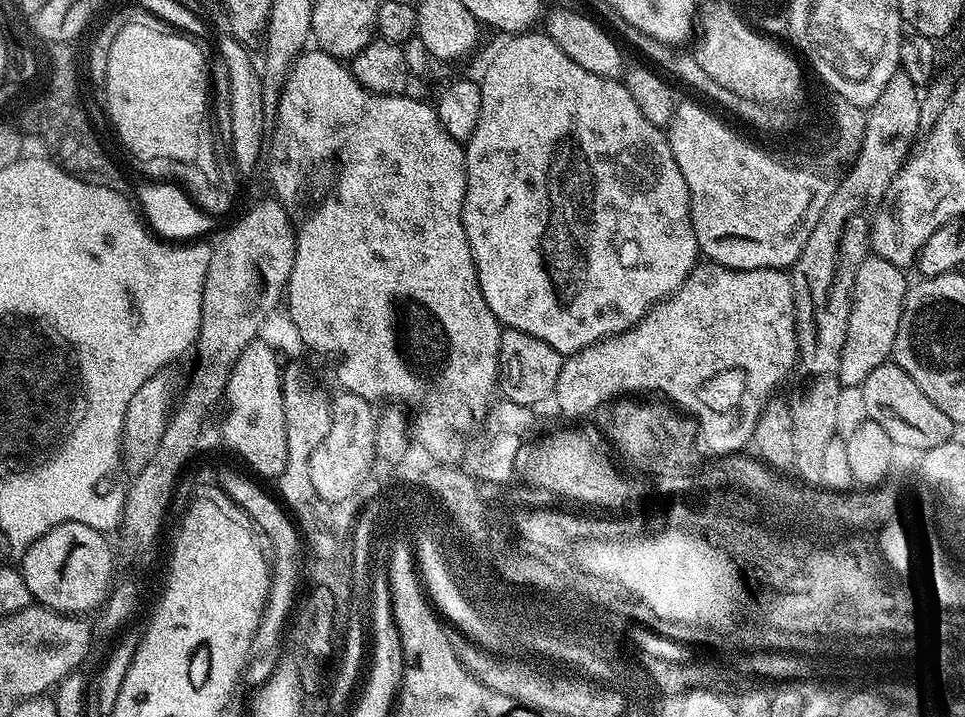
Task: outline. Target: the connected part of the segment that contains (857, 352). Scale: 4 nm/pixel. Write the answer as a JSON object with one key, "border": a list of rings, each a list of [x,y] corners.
{"border":[[[875,254],[865,256],[862,266],[858,266],[858,274],[854,278],[854,290],[852,291],[850,326],[846,326],[846,342],[842,346],[842,358],[840,359],[840,382],[845,389],[859,389],[860,385],[866,382],[866,378],[870,378],[873,370],[878,370],[878,366],[889,363],[894,338],[898,334],[898,318],[902,318],[904,296],[910,287],[910,280],[907,280],[904,275],[901,268],[894,266],[892,262],[886,262],[886,258]]]}

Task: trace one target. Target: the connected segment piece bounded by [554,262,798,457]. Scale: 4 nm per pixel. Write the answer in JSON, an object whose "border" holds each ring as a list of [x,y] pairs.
{"border":[[[711,262],[697,263],[692,272],[686,278],[686,282],[672,293],[667,300],[660,301],[655,308],[651,308],[647,314],[638,321],[633,328],[627,328],[625,332],[620,332],[617,336],[610,336],[607,340],[600,340],[592,344],[589,348],[583,348],[580,352],[571,353],[564,360],[562,370],[558,374],[554,401],[568,416],[579,416],[585,418],[593,415],[603,406],[607,400],[615,401],[617,398],[627,397],[627,392],[661,392],[664,396],[669,396],[671,403],[677,409],[693,415],[702,421],[702,434],[708,436],[708,444],[715,447],[719,457],[730,456],[747,449],[752,442],[754,426],[758,422],[764,408],[770,400],[777,395],[775,388],[783,385],[780,376],[783,372],[788,372],[790,367],[790,349],[796,348],[794,338],[798,335],[796,328],[796,296],[792,293],[792,284],[788,281],[789,273],[779,268],[759,268],[758,270],[742,270],[741,268],[727,268],[721,264]]]}

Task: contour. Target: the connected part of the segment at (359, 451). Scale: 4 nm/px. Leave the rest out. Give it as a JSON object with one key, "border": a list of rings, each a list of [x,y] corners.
{"border":[[[339,393],[340,396],[333,397],[331,406],[331,422],[326,437],[318,449],[312,452],[310,460],[310,478],[314,484],[315,492],[319,494],[321,501],[334,504],[334,493],[341,498],[347,495],[347,487],[352,482],[350,470],[371,473],[374,462],[364,462],[368,459],[366,454],[376,454],[368,452],[368,448],[375,448],[370,443],[370,431],[375,428],[375,415],[370,410],[370,402],[360,395],[352,393]]]}

